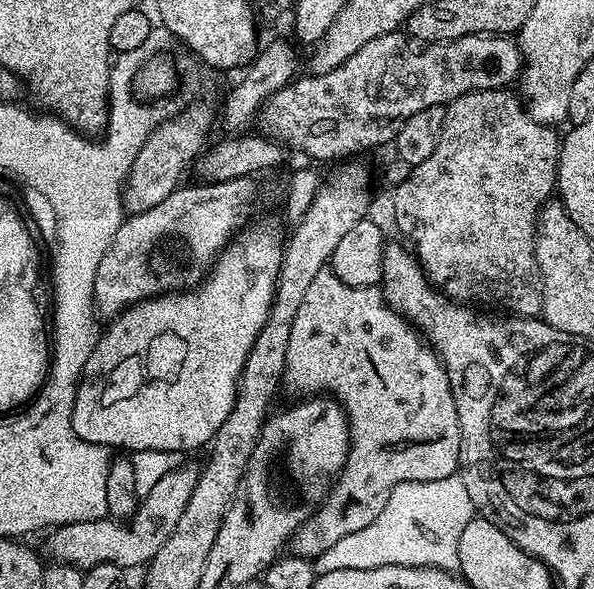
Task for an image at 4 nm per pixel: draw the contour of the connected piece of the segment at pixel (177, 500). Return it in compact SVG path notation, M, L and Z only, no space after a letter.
M187 464L177 466L162 476L162 480L158 480L158 484L154 484L154 488L150 488L150 492L139 499L136 513L127 521L105 516L98 520L82 520L55 527L48 538L48 554L52 557L49 559L56 564L75 566L81 572L107 562L121 568L143 567L151 562L158 548L170 540L170 532L174 532L186 504L190 504L197 475L197 467Z

